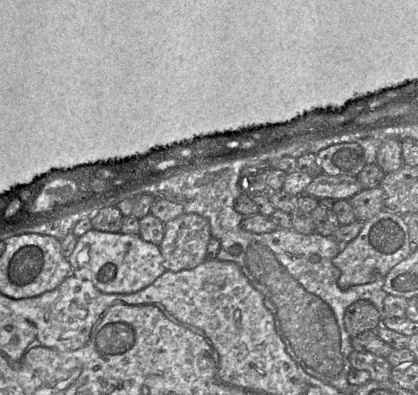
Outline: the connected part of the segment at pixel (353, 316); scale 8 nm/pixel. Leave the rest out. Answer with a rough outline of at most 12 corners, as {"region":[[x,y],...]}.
{"region":[[358,300],[344,322],[353,338],[376,331],[382,318],[372,302]]}

